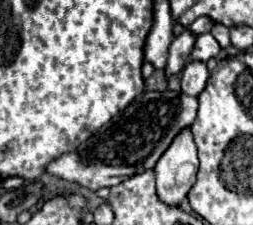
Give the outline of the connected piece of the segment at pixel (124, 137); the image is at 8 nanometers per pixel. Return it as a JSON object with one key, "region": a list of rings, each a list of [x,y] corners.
{"region":[[[146,91],[138,95],[108,127],[100,129],[88,141],[78,145],[76,151],[64,153],[62,157],[46,165],[46,173],[64,181],[78,183],[86,189],[114,187],[138,171],[148,171],[156,165],[162,153],[170,147],[174,137],[192,125],[198,111],[198,99],[178,91]]]}

